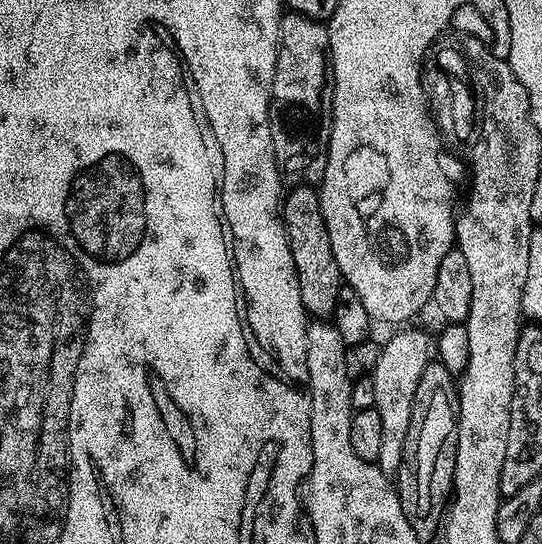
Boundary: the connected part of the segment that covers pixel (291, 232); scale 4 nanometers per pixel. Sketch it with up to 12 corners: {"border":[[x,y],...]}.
{"border":[[320,194],[282,197],[304,310],[335,314],[342,278]]}

